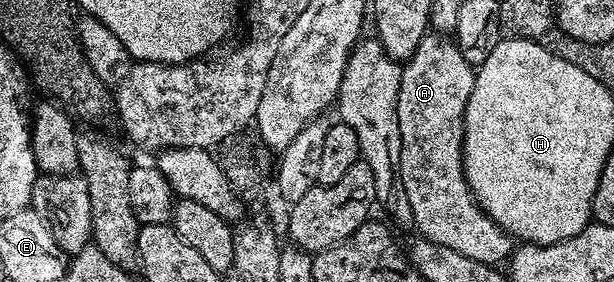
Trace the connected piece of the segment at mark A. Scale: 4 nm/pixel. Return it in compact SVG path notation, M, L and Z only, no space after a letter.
M431 32L421 40L413 56L402 63L401 69L403 75L395 113L401 128L399 175L409 200L411 222L419 229L416 230L418 237L427 238L433 244L441 244L445 248L453 248L453 252L461 252L461 256L469 256L469 260L490 266L506 263L513 253L511 235L504 232L475 203L469 184L463 178L463 113L475 83L476 67L469 65L465 56L461 56L459 47L450 37Z

